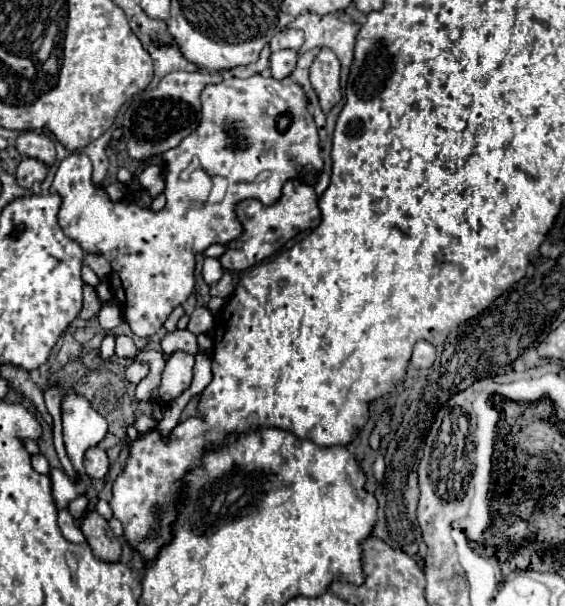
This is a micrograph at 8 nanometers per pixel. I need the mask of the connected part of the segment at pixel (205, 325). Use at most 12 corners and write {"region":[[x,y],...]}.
{"region":[[198,307],[188,323],[194,335],[212,329],[212,313]]}

